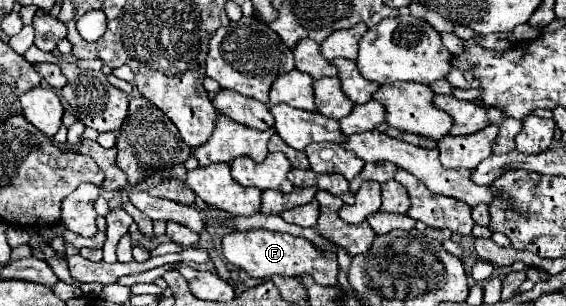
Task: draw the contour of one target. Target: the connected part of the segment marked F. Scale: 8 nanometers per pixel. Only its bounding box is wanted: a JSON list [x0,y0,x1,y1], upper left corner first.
[222,229,338,285]

